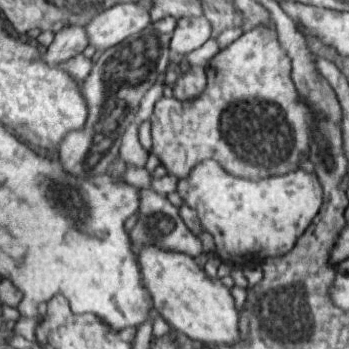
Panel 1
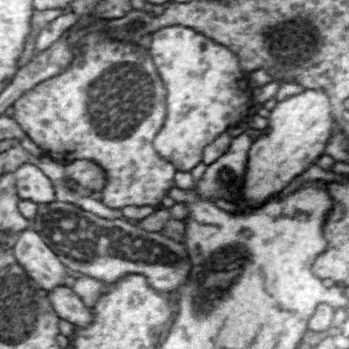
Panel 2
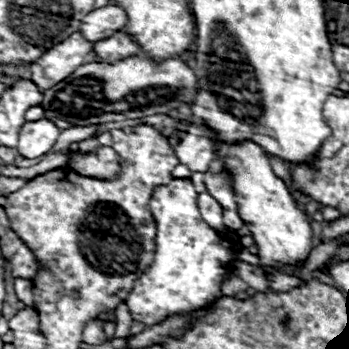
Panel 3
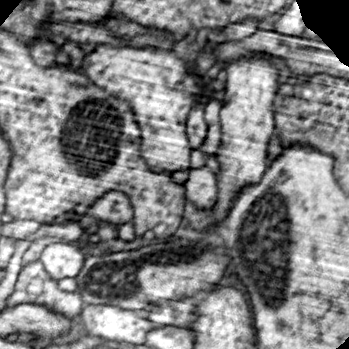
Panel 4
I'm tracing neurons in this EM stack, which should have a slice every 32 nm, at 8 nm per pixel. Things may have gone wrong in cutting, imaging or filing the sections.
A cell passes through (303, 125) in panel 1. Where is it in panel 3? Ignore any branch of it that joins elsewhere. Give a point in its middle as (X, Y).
(92, 239)

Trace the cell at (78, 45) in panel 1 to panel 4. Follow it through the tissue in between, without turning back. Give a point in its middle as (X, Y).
(171, 341)

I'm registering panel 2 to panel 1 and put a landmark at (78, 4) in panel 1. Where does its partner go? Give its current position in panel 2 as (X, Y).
(24, 299)

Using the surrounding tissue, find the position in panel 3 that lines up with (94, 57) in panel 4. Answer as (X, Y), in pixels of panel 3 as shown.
(142, 314)

